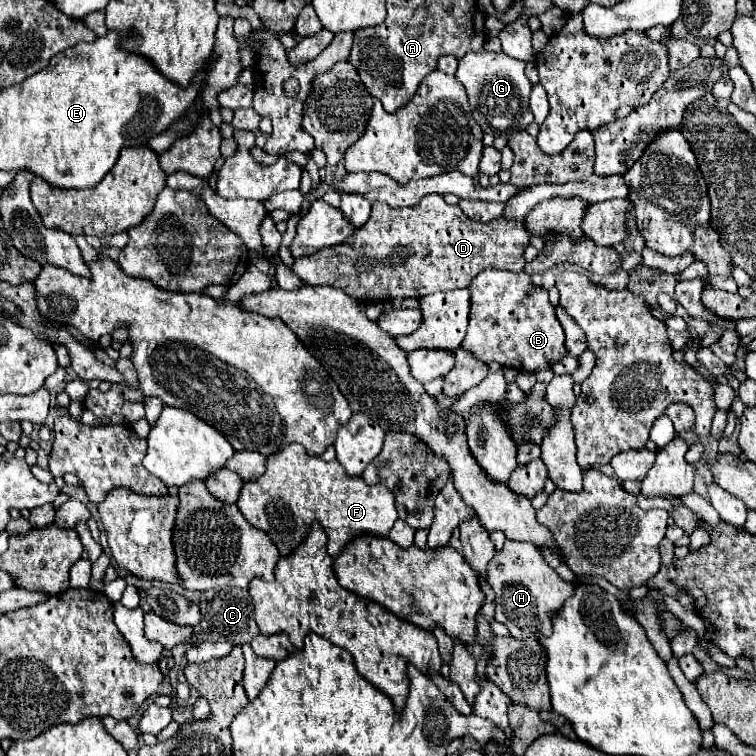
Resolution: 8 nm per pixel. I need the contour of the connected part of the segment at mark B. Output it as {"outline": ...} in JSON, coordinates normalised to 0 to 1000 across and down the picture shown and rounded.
{"outline":[[[639,357],[620,378],[623,415],[612,460],[639,479],[660,479],[671,487],[710,492],[724,487],[729,476],[750,468],[747,439],[734,418],[734,407],[724,394],[724,384],[708,378],[694,360]]]}

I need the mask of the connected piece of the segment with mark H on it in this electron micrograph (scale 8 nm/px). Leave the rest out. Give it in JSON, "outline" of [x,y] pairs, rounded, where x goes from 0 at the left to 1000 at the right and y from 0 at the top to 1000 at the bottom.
{"outline":[[[668,714],[668,722],[655,730],[644,749],[644,772],[655,783],[655,820],[668,825],[681,844],[729,839],[729,810],[739,807],[758,783],[758,775],[737,762],[708,720],[684,714]]]}

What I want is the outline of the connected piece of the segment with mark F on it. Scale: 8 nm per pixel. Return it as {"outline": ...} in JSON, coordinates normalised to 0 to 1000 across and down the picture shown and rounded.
{"outline":[[[382,587],[366,601],[358,601],[351,624],[321,640],[313,669],[337,698],[358,709],[372,735],[401,717],[414,688],[422,688],[433,704],[433,730],[440,738],[448,735],[467,709],[485,704],[512,709],[525,688],[522,656],[512,643],[488,643],[478,630],[462,630],[446,608],[430,611],[422,603],[406,603],[398,587]]]}

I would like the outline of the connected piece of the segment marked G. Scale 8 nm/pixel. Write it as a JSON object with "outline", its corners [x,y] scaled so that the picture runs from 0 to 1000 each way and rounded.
{"outline":[[[644,66],[618,69],[618,74],[607,79],[602,101],[615,114],[620,138],[626,143],[626,156],[631,159],[631,164],[642,177],[676,180],[684,172],[694,172],[705,161],[700,146],[702,108],[694,101],[692,79],[681,79],[668,69],[644,69]]]}

